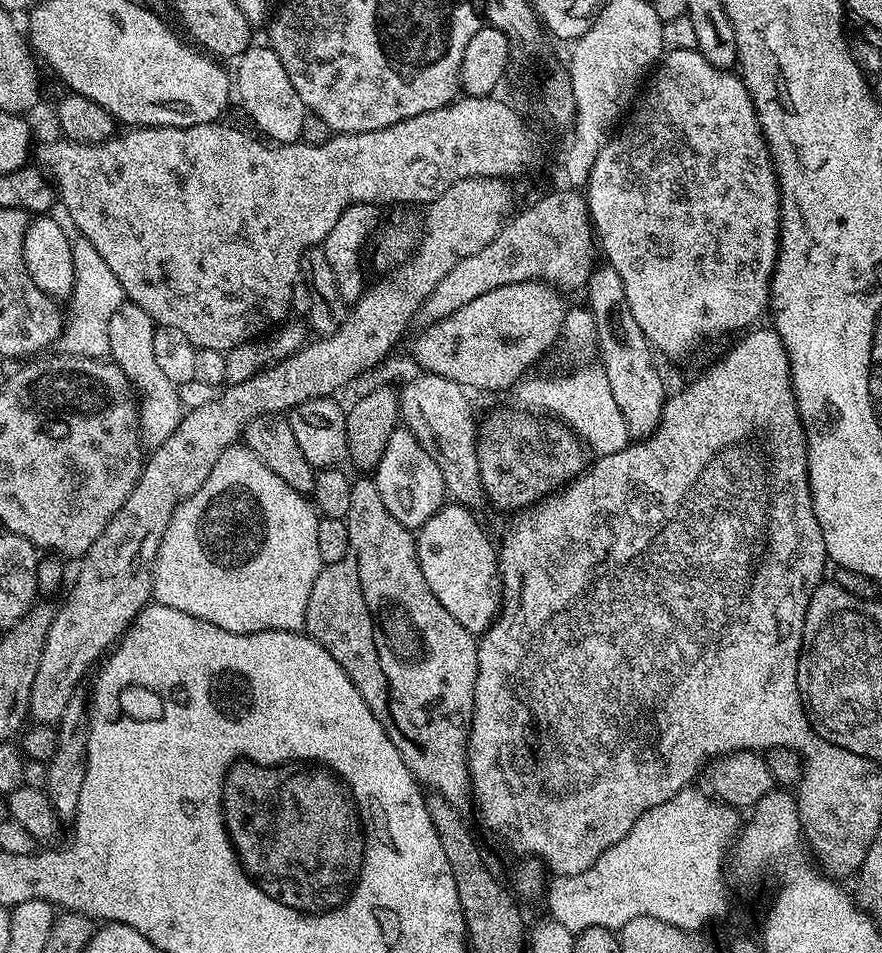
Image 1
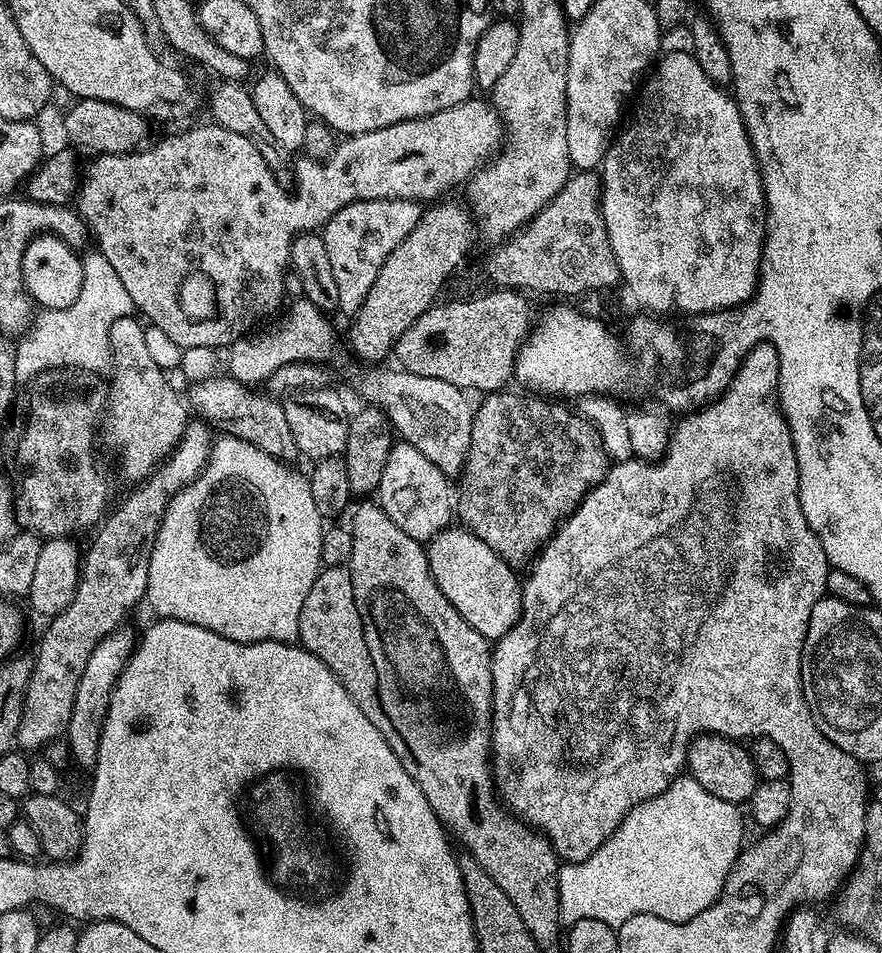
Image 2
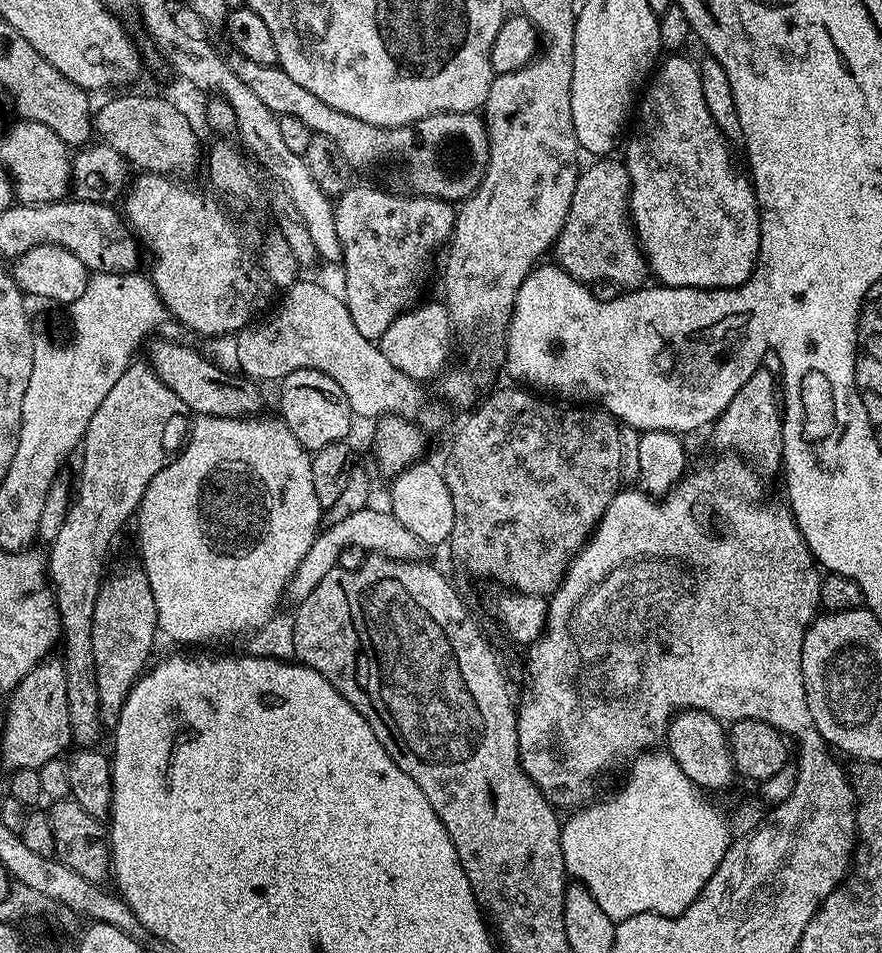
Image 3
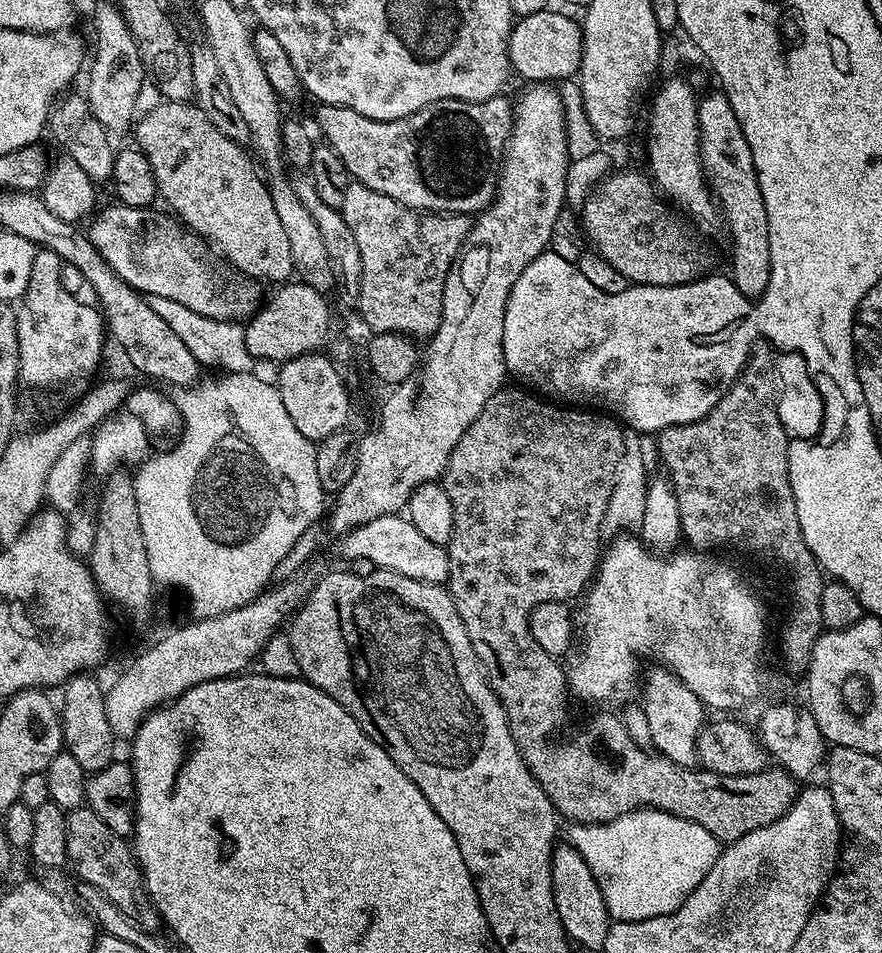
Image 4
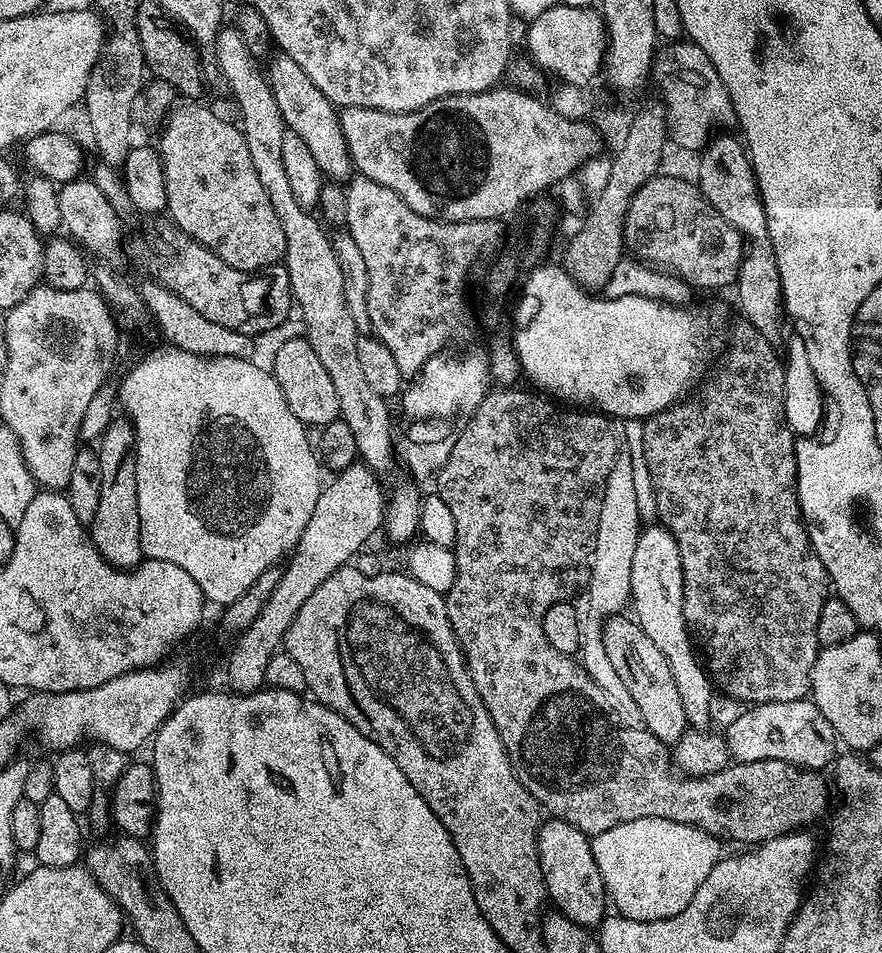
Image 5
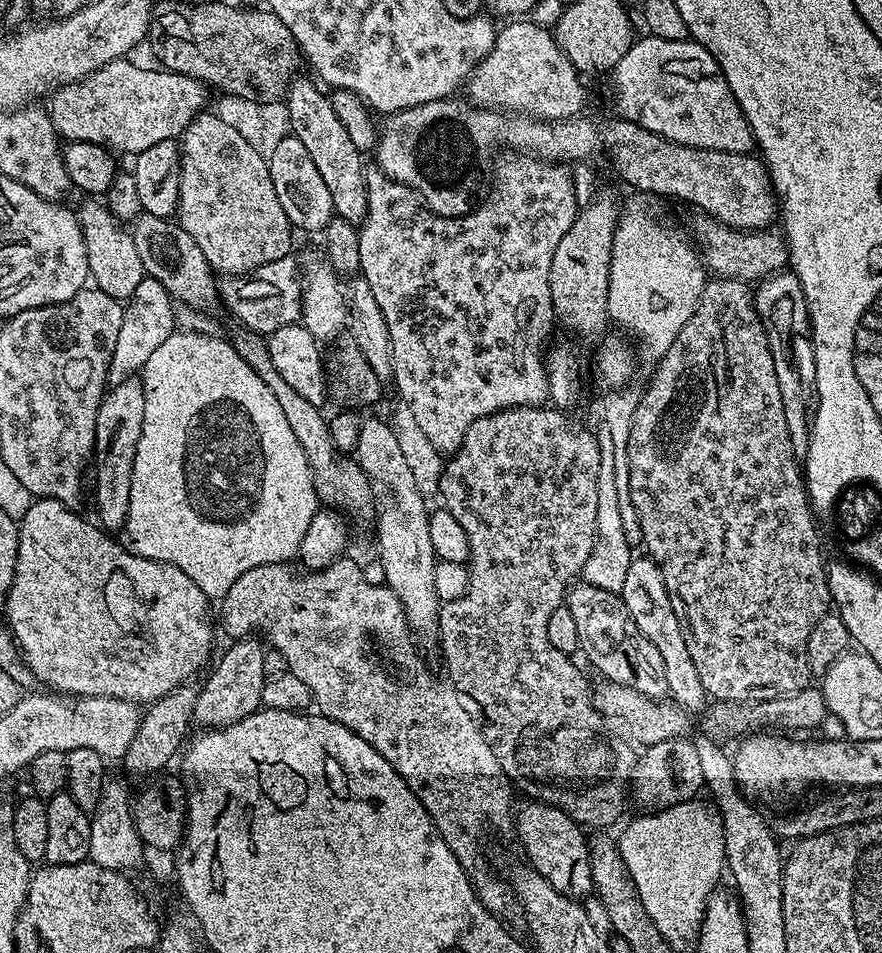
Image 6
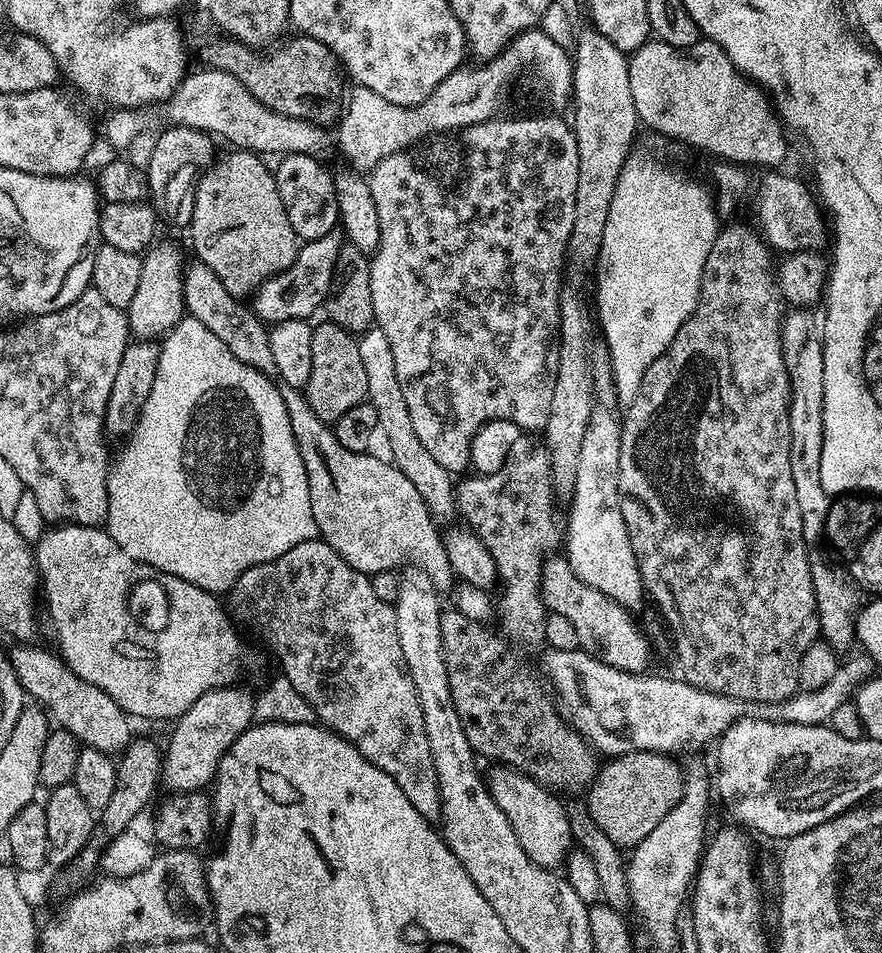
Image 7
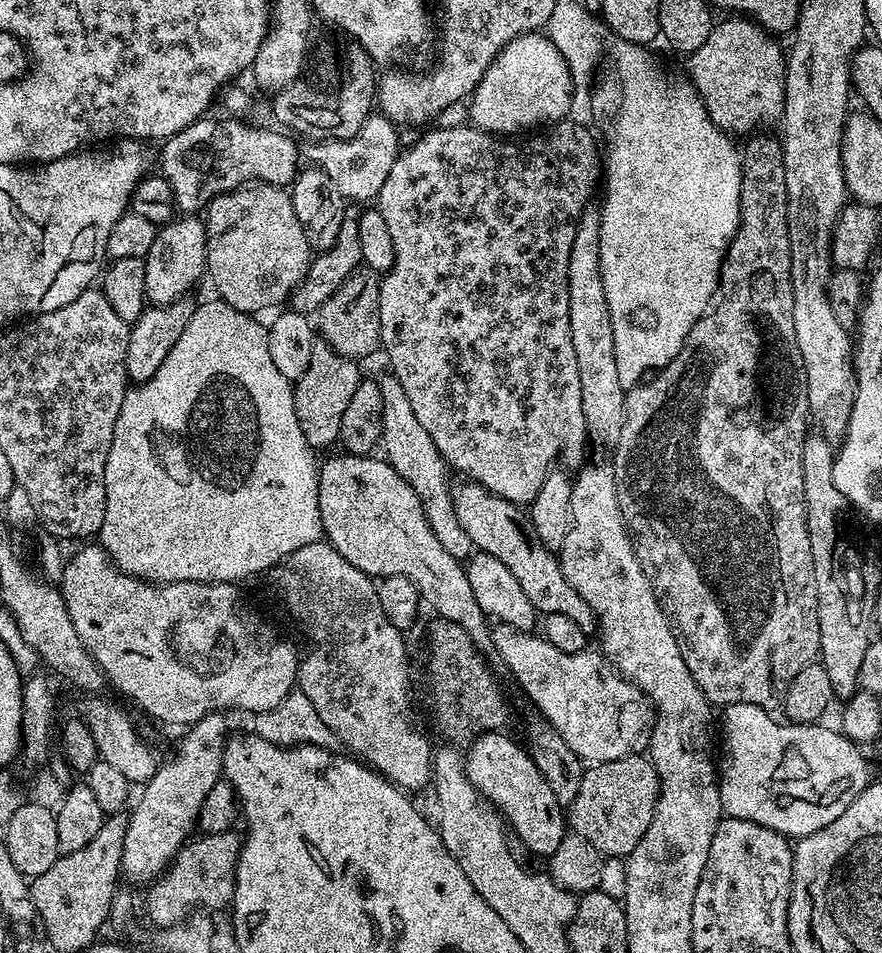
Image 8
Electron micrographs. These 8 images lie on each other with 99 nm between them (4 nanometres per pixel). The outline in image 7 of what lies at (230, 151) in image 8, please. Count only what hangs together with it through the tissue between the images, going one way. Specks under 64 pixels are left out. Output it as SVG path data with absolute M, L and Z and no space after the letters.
M168 126L164 133L152 144L152 153L148 156L146 171L148 173L148 200L156 212L156 219L161 225L173 224L176 228L187 229L194 214L194 194L196 182L215 163L217 154L214 148L215 139L206 132L194 128Z

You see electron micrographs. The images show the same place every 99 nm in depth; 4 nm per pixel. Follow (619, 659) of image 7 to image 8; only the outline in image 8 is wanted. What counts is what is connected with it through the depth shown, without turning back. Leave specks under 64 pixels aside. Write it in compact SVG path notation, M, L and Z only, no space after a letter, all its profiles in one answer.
M458 482L452 484L452 501L454 514L458 514L458 523L462 530L470 534L473 549L494 554L518 578L526 598L536 607L540 614L562 614L582 629L592 634L597 631L596 616L586 604L586 598L566 582L560 569L560 562L555 551L548 551L533 535L529 517L522 511L521 505L512 504L496 496L482 485L475 482Z

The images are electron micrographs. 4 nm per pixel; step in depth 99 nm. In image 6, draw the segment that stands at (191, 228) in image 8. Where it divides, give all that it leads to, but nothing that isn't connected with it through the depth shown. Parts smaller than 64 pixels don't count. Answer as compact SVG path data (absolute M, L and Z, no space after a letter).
M145 276L124 307L122 327L118 330L118 342L115 343L115 352L108 367L109 385L118 385L126 377L139 373L146 359L172 336L176 330L175 322L174 302L169 293L160 282Z

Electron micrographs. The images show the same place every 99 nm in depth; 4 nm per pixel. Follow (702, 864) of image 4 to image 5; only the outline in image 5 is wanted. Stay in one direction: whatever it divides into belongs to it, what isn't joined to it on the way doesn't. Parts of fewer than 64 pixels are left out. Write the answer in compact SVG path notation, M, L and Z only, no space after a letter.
M649 816L638 818L634 822L622 822L591 837L591 841L594 862L598 862L598 874L602 874L611 907L619 915L637 920L641 926L652 926L659 921L674 918L676 914L682 914L682 910L690 906L694 894L698 894L698 886L706 882L710 870L714 870L717 860L722 856L721 841L706 834L701 828Z

